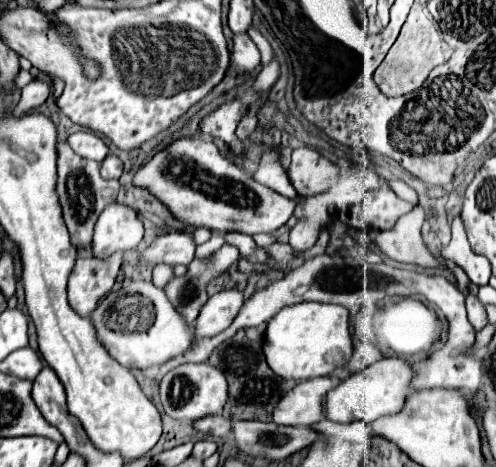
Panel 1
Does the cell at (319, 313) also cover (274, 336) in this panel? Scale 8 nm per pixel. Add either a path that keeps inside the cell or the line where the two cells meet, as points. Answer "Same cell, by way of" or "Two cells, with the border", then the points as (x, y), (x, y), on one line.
Same cell, by way of (309, 324)

